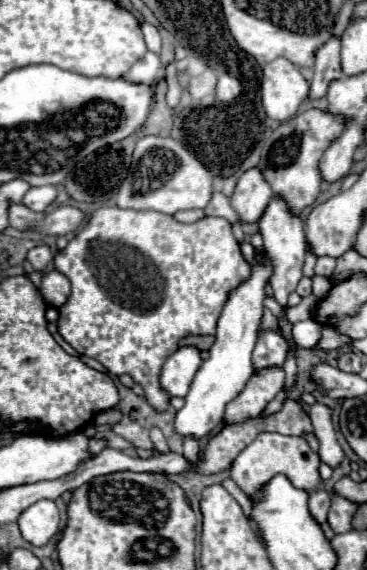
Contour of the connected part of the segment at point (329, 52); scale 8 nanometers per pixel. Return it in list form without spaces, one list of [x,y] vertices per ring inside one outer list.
[[[332,36],[318,52],[314,78],[310,86],[310,98],[320,98],[328,92],[330,82],[342,80],[344,74],[340,70],[340,36]]]

